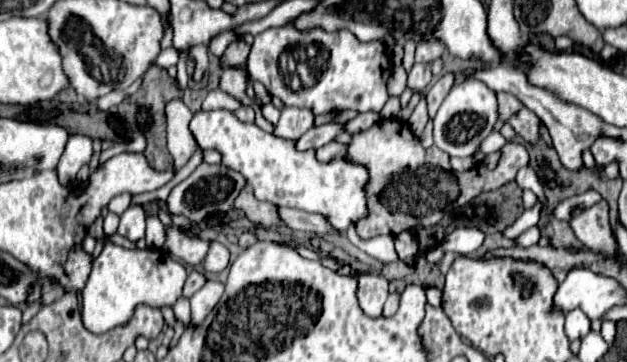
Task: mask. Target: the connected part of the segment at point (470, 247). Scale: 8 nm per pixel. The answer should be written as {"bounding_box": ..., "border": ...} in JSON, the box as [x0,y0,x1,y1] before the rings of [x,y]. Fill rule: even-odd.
{"bounding_box":[441,228,483,254],"border":[[[455,228],[451,234],[445,236],[441,242],[441,248],[445,252],[455,252],[455,254],[473,254],[483,242],[483,232],[479,228]]]}

